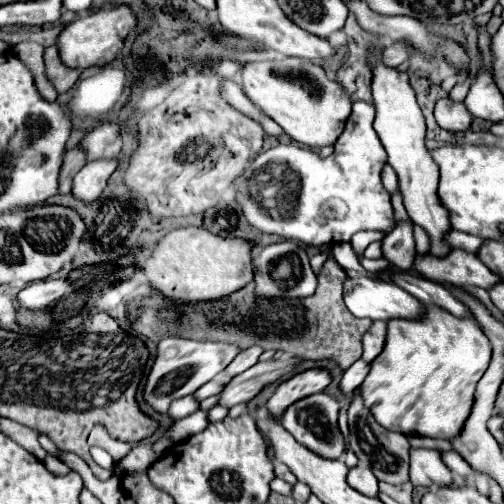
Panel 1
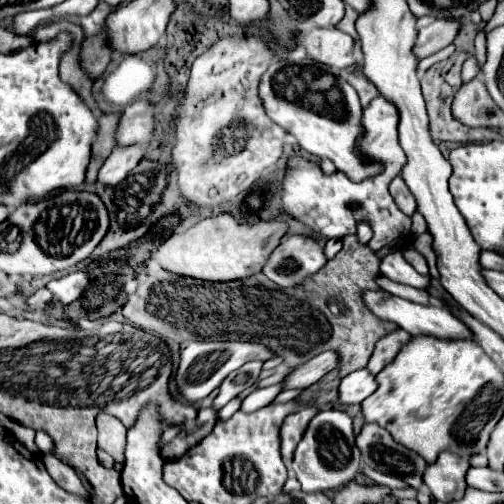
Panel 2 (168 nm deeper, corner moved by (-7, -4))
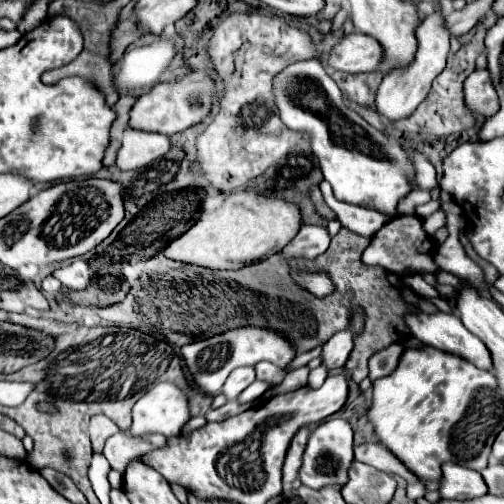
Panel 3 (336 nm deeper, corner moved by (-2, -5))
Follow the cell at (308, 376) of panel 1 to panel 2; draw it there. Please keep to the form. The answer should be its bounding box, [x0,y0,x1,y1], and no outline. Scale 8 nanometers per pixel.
[281,408,315,468]

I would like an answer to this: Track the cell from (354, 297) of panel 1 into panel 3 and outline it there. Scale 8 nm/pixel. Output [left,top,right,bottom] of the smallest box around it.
[406,311,492,371]

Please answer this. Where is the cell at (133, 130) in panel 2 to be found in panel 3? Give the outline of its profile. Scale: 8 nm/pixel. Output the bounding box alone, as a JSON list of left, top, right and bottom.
[130,75,214,135]

